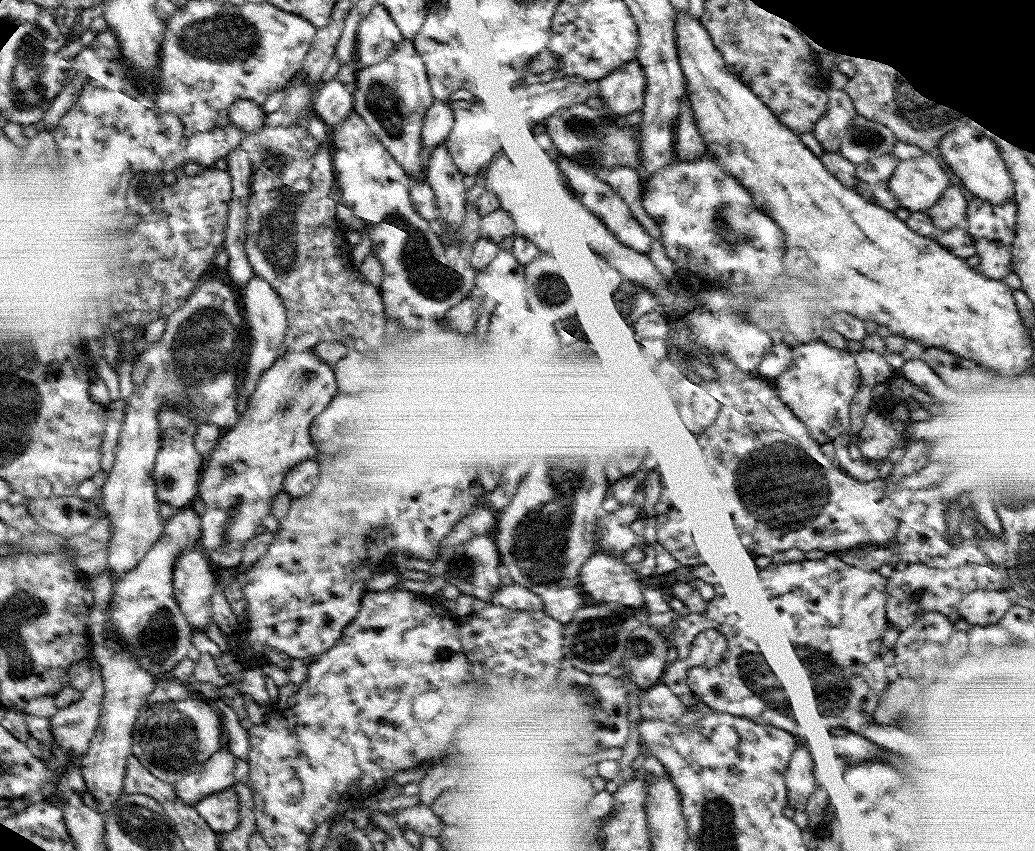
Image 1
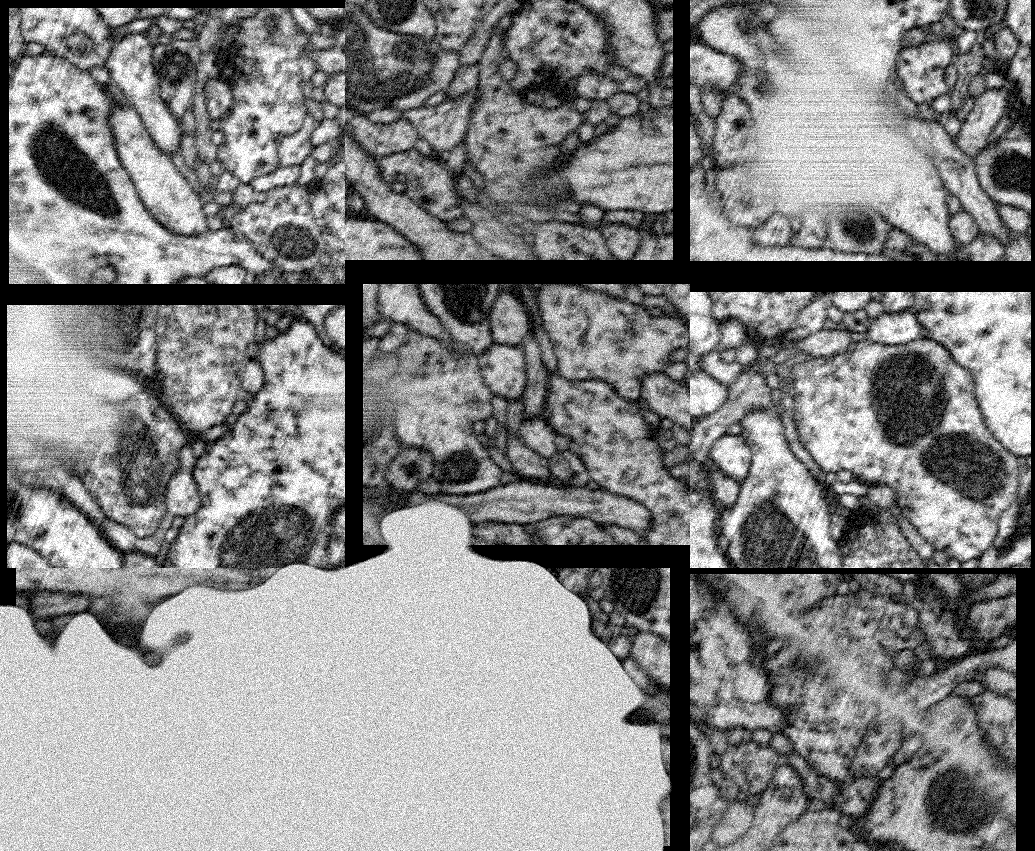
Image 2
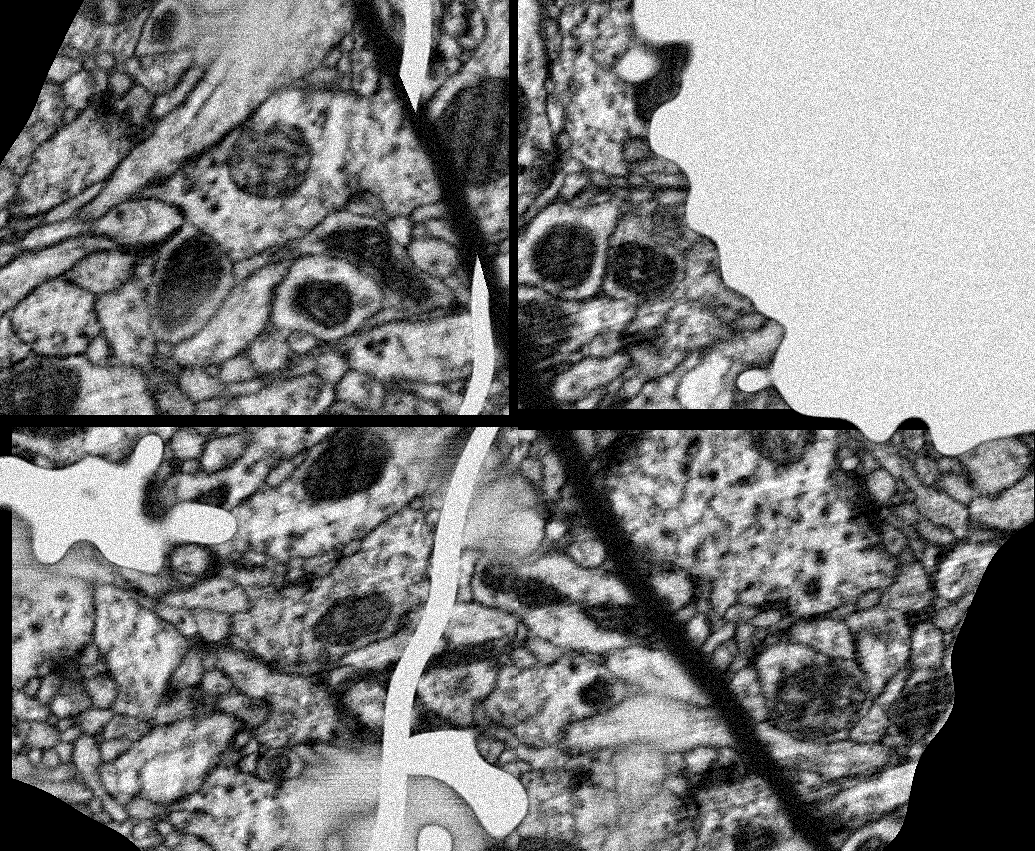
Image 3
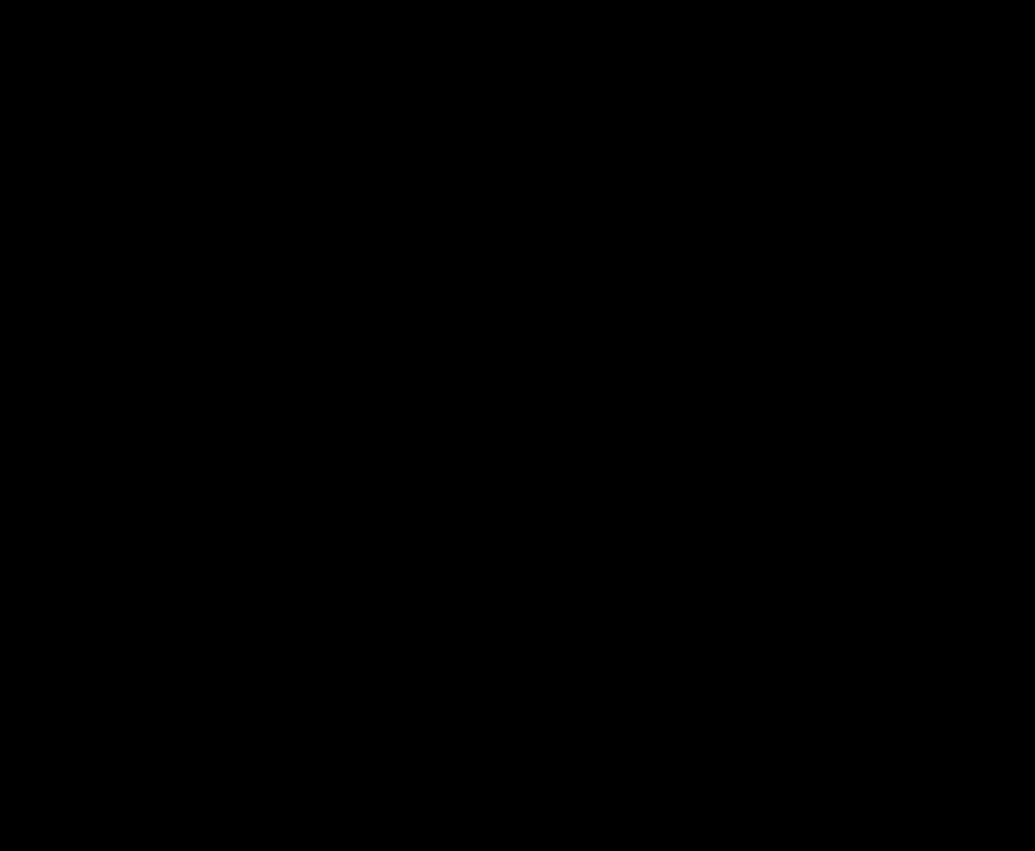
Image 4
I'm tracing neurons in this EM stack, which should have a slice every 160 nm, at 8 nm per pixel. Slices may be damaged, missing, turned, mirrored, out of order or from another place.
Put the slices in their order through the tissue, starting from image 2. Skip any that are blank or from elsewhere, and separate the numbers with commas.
2, 1, 3

